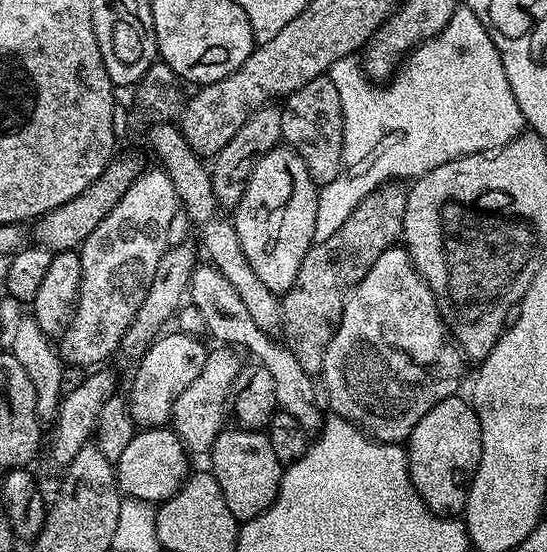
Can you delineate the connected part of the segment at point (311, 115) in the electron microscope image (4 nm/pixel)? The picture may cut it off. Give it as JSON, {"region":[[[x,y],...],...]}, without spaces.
{"region":[[[329,76],[308,80],[304,88],[288,95],[281,111],[282,142],[304,160],[314,185],[321,188],[336,180],[342,167],[342,109],[336,84],[332,84]]]}

